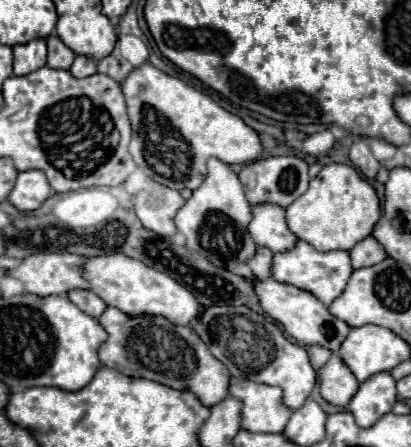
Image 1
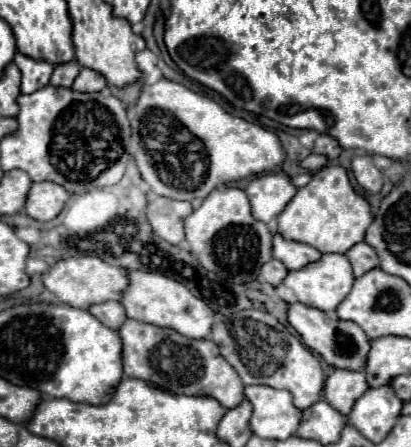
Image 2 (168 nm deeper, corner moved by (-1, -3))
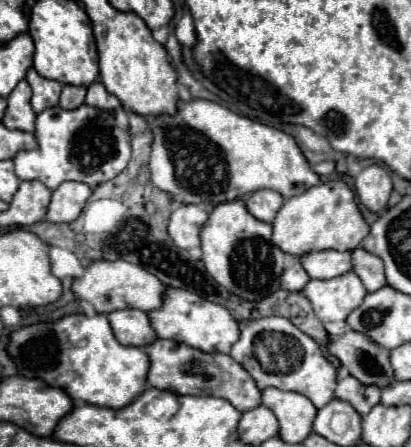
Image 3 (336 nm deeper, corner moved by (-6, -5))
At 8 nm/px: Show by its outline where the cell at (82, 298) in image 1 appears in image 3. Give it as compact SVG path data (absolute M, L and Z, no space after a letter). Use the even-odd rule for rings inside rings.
M130 308L130 310L114 310L108 314L108 322L114 330L114 336L122 344L144 346L150 338L156 338L154 330L150 330L146 312Z

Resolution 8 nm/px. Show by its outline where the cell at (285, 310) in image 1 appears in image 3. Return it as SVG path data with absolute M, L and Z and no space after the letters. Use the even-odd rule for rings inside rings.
M346 330L338 336L328 334L326 348L362 384L376 384L384 388L394 382L388 350L366 338L366 334L358 334L356 330Z

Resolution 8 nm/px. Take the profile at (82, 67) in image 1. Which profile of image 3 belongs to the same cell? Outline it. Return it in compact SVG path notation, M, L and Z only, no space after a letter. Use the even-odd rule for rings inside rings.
M98 80L88 86L86 104L98 106L98 108L102 108L102 110L114 110L116 106L120 106L118 98L114 98L114 94L110 94L110 92L102 86L102 82L98 82Z

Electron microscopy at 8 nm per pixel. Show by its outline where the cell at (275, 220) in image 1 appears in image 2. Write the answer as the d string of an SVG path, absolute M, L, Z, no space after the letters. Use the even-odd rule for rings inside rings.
M273 234L273 258L281 260L289 270L305 268L313 260L319 260L323 254L307 244L297 244L293 240L285 240L281 234Z

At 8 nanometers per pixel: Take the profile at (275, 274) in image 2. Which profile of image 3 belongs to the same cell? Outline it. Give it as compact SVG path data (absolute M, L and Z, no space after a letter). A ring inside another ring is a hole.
M294 264L294 266L290 266L290 268L286 268L286 270L282 272L280 286L282 286L284 290L298 292L298 290L302 290L302 286L306 286L308 280L310 280L310 278L308 278L308 274L302 270L302 266Z

